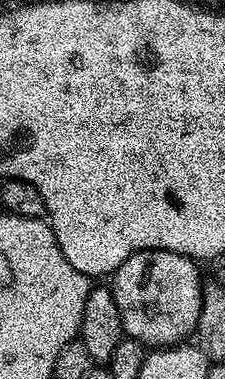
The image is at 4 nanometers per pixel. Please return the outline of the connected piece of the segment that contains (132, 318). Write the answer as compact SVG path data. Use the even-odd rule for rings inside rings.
M139 251L110 276L114 305L118 305L125 336L143 343L145 348L159 349L183 344L198 325L202 309L202 278L197 260L182 253Z

